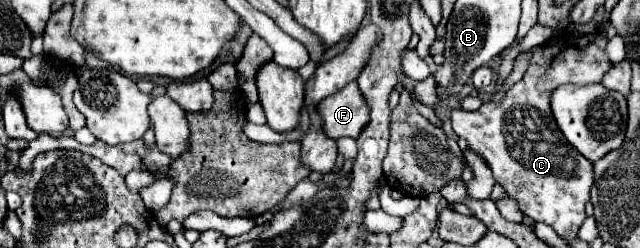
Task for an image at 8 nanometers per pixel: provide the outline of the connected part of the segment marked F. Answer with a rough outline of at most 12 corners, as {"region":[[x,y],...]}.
{"region":[[356,83],[322,99],[316,111],[330,139],[356,139],[368,105]]}

